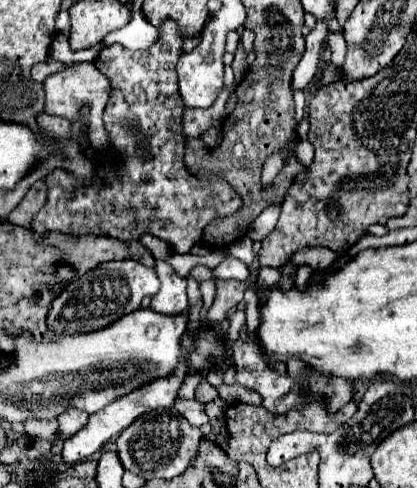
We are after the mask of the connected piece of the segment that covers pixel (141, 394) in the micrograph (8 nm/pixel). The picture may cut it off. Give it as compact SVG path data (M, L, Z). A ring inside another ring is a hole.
M181 364L179 370L177 370L173 376L153 380L153 382L137 388L137 390L131 392L129 396L117 398L117 400L113 400L111 404L107 404L103 410L91 414L87 426L85 426L83 430L79 430L77 434L73 434L71 438L65 440L65 446L63 446L63 452L61 452L63 460L65 460L67 464L81 462L81 460L93 456L95 452L99 452L111 438L117 438L137 416L141 416L141 414L145 414L145 412L151 412L151 410L157 410L157 408L167 408L167 406L171 406L171 404L175 402L175 398L177 398L177 390L179 390L179 386L181 386L181 382L183 382L183 378L185 378L185 372L187 372L185 366Z

